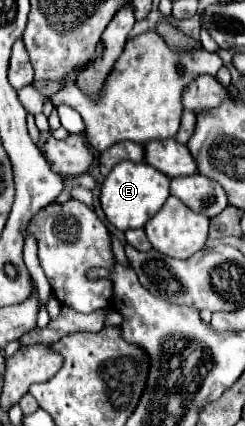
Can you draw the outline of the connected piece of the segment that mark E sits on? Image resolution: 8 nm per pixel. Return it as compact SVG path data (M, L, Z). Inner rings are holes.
M119 162L103 180L101 184L101 208L105 212L105 218L121 232L129 228L143 228L145 222L159 212L159 208L165 204L169 196L169 178L161 174L159 170L151 168L149 164L141 162Z

